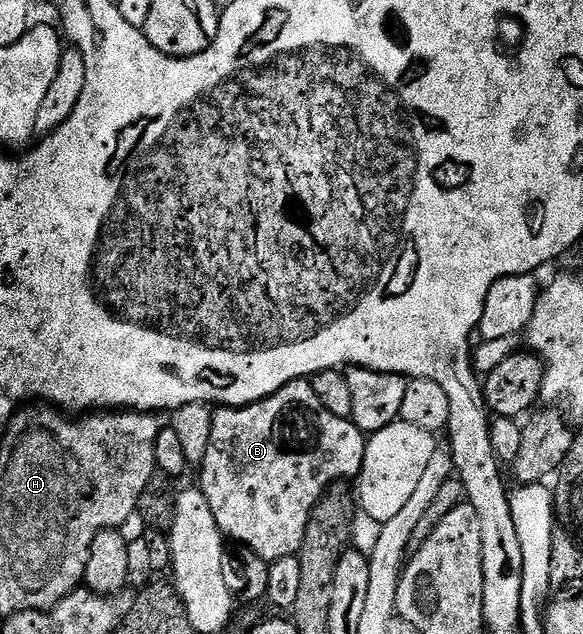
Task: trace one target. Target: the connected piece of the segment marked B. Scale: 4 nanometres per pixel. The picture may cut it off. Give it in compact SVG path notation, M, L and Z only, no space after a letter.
M308 379L292 380L287 386L283 386L274 394L266 396L263 400L256 400L254 404L244 406L221 406L213 413L211 422L211 442L207 442L207 454L200 465L201 481L199 487L201 493L207 498L207 506L211 506L211 514L215 514L215 522L219 526L222 536L238 545L255 550L259 558L267 561L275 561L279 558L296 556L301 551L301 543L307 530L307 522L315 510L315 506L320 502L322 496L338 482L349 482L349 479L360 477L361 467L365 461L365 446L367 443L366 433L360 432L353 424L352 419L344 420L335 418L319 398L315 398L315 390Z

